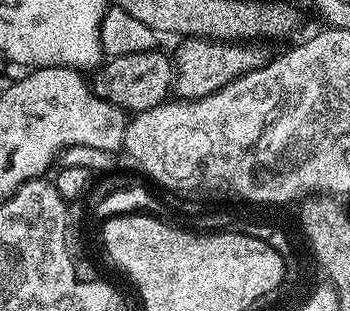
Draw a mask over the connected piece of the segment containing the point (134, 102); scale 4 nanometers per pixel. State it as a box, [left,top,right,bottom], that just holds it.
[90,48,175,115]

